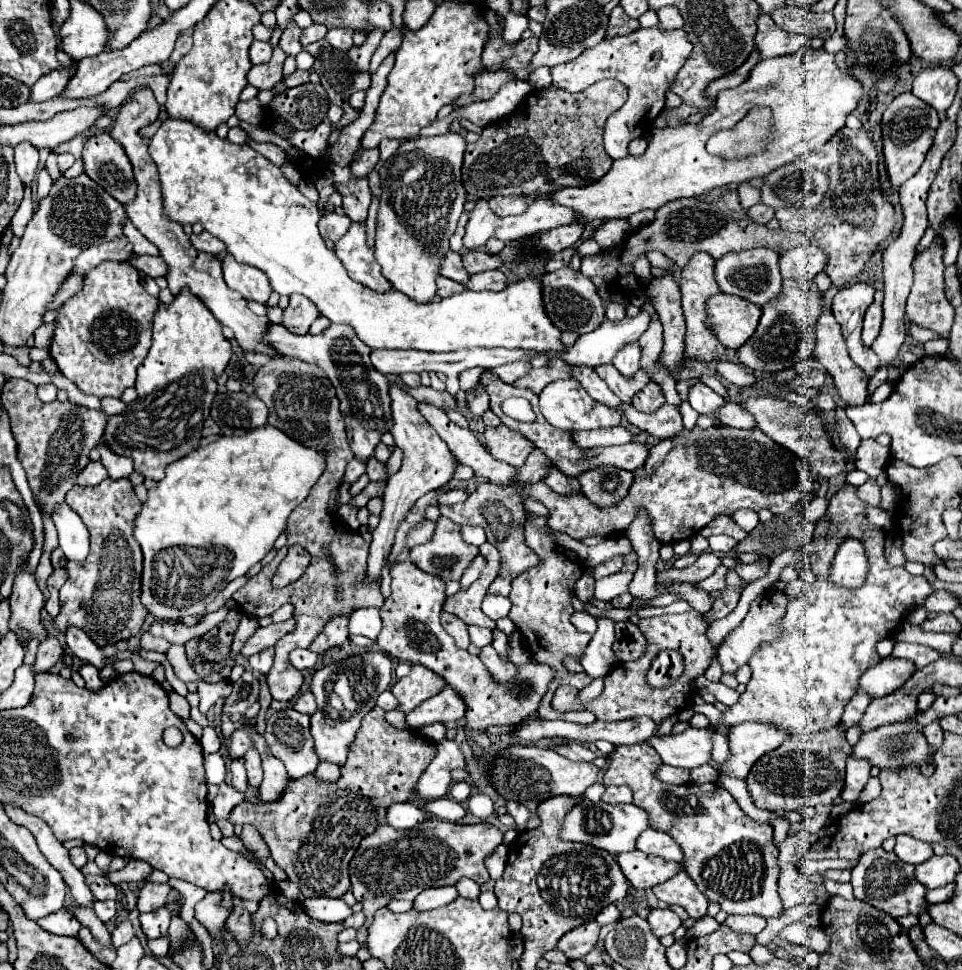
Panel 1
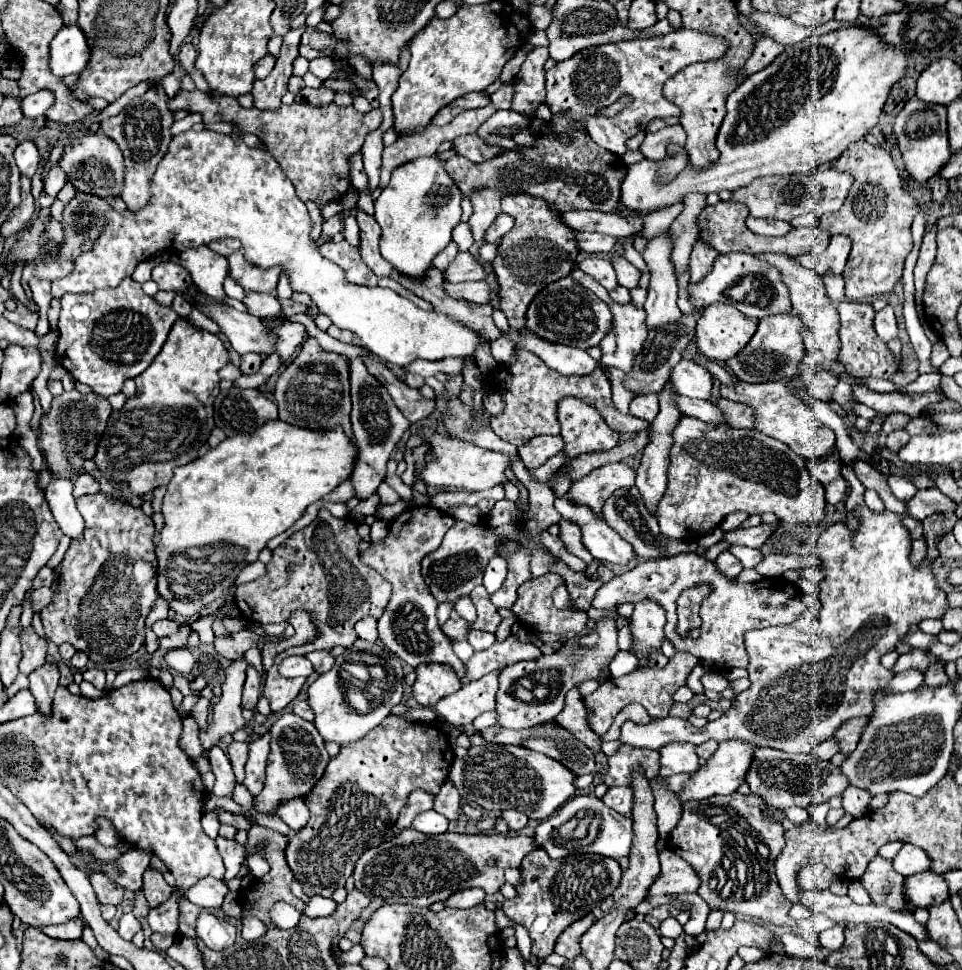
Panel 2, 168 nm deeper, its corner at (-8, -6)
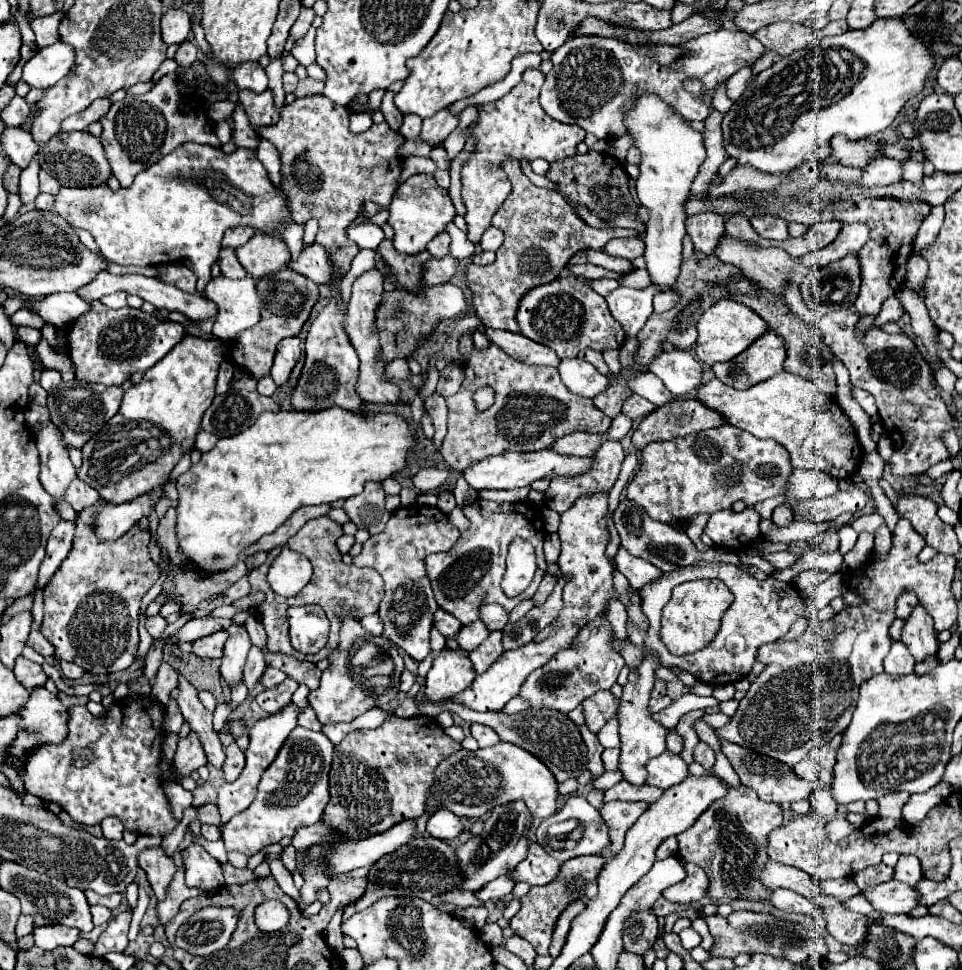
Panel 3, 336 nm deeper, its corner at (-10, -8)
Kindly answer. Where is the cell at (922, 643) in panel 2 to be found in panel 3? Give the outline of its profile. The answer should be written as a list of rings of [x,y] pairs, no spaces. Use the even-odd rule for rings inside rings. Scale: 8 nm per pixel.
[[[894,641],[890,653],[884,659],[884,671],[892,675],[906,675],[914,672],[915,664],[915,660],[910,659],[910,651],[906,649],[906,645],[902,641]]]

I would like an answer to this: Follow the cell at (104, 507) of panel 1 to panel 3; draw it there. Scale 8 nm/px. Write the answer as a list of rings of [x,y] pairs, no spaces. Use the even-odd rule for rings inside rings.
[[[98,505],[84,509],[78,515],[76,539],[72,551],[44,589],[44,619],[40,625],[40,633],[54,645],[56,661],[76,663],[92,675],[108,675],[108,673],[124,671],[134,663],[136,649],[138,649],[140,601],[148,593],[148,589],[158,581],[160,571],[156,563],[150,559],[150,551],[148,551],[150,533],[142,531],[138,525],[134,525],[118,541],[98,543],[96,535],[92,533],[92,519],[96,509]]]

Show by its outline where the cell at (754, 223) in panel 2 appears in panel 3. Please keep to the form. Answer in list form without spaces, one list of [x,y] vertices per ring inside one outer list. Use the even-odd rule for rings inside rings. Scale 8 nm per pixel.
[[[760,215],[760,217],[752,217],[750,225],[754,227],[754,231],[766,239],[786,239],[788,237],[788,223],[780,217],[772,217],[772,215]]]

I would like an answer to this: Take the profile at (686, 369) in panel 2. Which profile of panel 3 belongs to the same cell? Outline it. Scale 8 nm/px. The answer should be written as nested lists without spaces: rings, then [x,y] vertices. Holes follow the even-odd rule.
[[[684,349],[658,353],[648,369],[660,377],[664,387],[676,397],[684,397],[702,385],[702,365]]]

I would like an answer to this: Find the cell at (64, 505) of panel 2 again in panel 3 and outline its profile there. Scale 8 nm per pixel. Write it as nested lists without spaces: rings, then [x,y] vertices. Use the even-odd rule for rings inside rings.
[[[30,405],[24,410],[25,423],[32,425],[32,427],[38,427],[38,433],[36,433],[36,447],[38,447],[38,455],[40,455],[40,483],[44,485],[44,489],[56,497],[58,501],[58,513],[62,519],[66,521],[74,521],[76,517],[76,511],[66,503],[62,501],[62,495],[66,491],[66,487],[70,485],[70,481],[76,477],[76,469],[72,465],[72,461],[68,459],[68,451],[66,451],[66,443],[62,439],[62,433],[60,429],[50,421],[50,411],[46,407],[40,407],[44,411],[38,411],[38,405]]]

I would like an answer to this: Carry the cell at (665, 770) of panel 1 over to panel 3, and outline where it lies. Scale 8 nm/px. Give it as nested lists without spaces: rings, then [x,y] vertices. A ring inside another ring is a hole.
[[[668,837],[666,841],[662,841],[662,845],[656,849],[656,859],[666,859],[670,855],[678,853],[678,841],[676,837]]]

